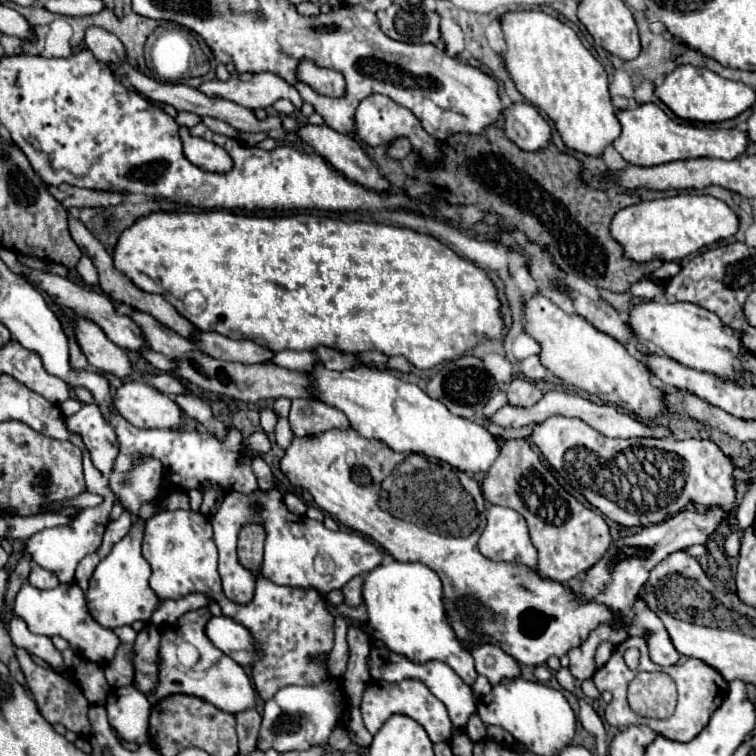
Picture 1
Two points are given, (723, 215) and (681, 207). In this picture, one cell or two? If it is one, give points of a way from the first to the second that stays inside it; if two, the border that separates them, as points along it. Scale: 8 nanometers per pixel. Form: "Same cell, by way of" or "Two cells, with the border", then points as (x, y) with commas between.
Same cell, by way of (702, 211)

